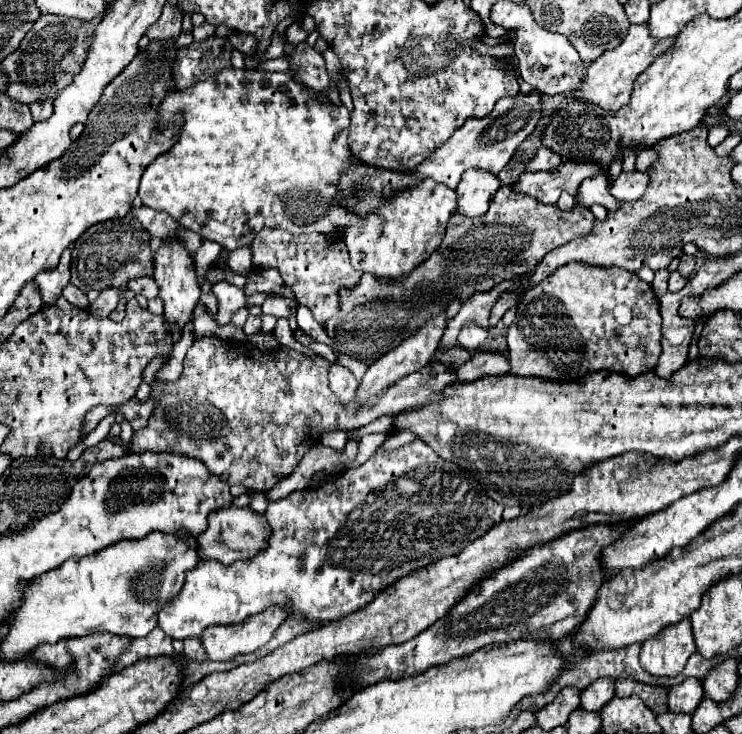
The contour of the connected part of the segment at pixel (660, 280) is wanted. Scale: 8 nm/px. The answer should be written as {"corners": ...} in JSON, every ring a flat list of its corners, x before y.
{"corners":[[660,269,656,271,656,277,652,281,652,289,658,297,662,297,666,291,668,291,668,271,666,269]]}

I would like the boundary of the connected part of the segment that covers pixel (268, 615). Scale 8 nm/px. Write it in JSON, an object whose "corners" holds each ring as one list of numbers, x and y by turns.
{"corners":[[266,609,258,617,248,617,246,625,228,625,228,627,210,627,200,635,202,647,212,661,230,661,236,655,254,653,266,645,272,633,284,623,286,613,280,609]]}

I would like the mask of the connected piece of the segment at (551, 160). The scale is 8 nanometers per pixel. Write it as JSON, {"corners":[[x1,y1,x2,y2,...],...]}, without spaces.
{"corners":[[538,149,534,159,526,161,526,171,554,171,558,169,562,163,562,157,558,157,556,153,550,153,550,149]]}

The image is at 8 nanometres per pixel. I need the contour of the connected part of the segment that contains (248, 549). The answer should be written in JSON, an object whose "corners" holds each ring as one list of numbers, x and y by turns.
{"corners":[[234,505,226,509,216,509,208,515,208,529,202,531,196,537,196,549,202,561,220,561,222,565,230,565,238,559,250,559,262,545,266,545,266,537,270,535,270,527,266,525,266,519,248,507,238,509]]}

